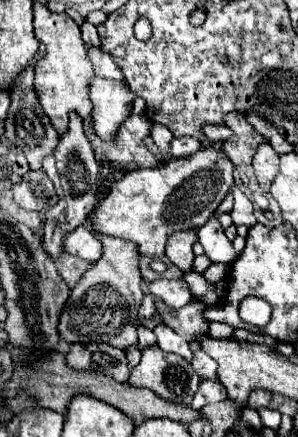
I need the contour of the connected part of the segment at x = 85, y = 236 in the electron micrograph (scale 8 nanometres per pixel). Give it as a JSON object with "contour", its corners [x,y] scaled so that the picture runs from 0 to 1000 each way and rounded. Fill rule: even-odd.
{"contour":[[[272,515],[218,542],[218,574],[238,584],[258,584],[299,602],[319,602],[319,593],[332,593],[332,584],[346,579],[346,561],[292,524],[292,515]]]}

